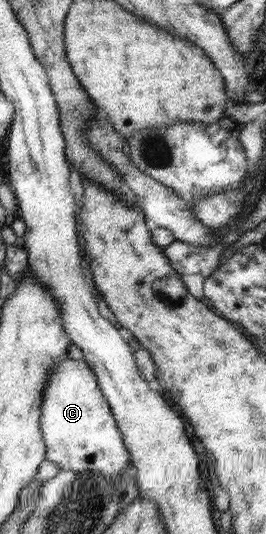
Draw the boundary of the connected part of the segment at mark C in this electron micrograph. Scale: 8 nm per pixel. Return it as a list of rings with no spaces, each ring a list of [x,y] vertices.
[[[67,357],[66,359],[59,361],[56,365],[53,365],[53,367],[51,367],[51,373],[49,373],[49,378],[46,382],[46,387],[42,394],[41,430],[46,446],[46,459],[48,459],[48,461],[52,461],[52,463],[56,463],[60,470],[70,470],[73,471],[74,474],[80,473],[80,471],[100,471],[100,473],[104,475],[104,479],[106,479],[106,481],[113,483],[113,481],[115,481],[115,479],[121,475],[123,470],[129,466],[129,463],[131,463],[129,451],[123,442],[121,431],[118,429],[109,403],[107,402],[107,399],[104,397],[104,394],[100,389],[96,374],[91,370],[91,367],[84,360],[76,360]]]

